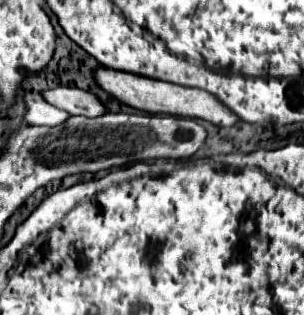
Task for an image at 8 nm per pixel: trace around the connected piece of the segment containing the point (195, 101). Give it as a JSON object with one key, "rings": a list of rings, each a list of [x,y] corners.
{"rings":[[[99,67],[95,71],[95,77],[97,77],[97,83],[107,93],[111,93],[121,103],[131,105],[139,111],[147,111],[147,113],[153,113],[153,115],[163,113],[163,115],[203,119],[203,121],[209,121],[209,123],[219,125],[219,127],[231,127],[231,125],[237,125],[241,121],[233,111],[225,109],[225,105],[215,95],[211,95],[203,89],[181,87],[181,85],[173,85],[173,83],[165,83],[165,81],[157,81],[157,79],[147,79],[147,77],[125,73],[125,71],[113,71],[113,69],[105,69],[105,67]]]}

